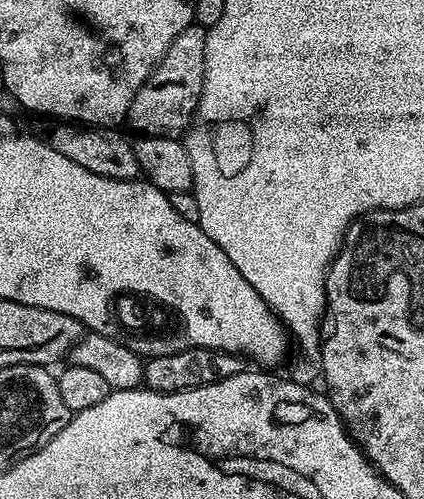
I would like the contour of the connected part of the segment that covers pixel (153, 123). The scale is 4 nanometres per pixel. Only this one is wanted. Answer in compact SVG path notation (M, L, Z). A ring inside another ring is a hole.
M193 22L174 38L170 50L166 50L162 62L152 71L150 78L146 78L128 111L127 119L132 120L137 133L170 136L183 133L192 123L204 85L207 37L207 31Z

